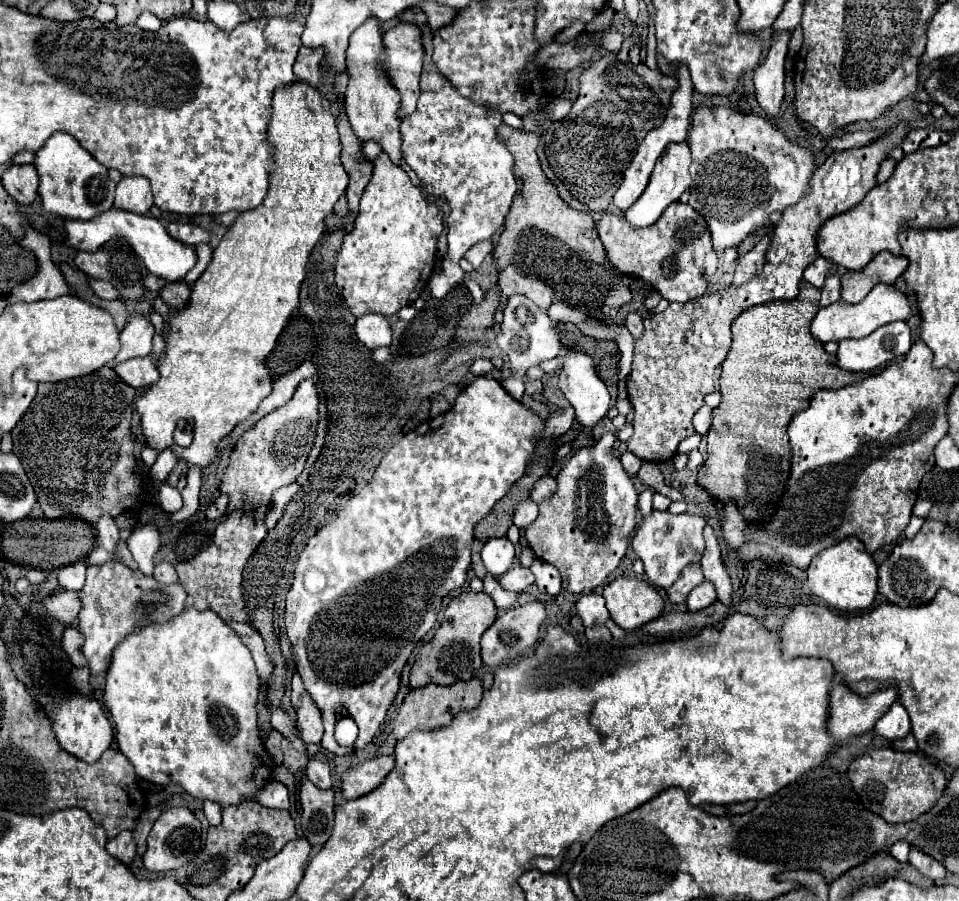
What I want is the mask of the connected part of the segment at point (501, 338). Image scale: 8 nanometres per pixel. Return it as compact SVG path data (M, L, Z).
M512 296L504 308L504 320L502 320L502 330L496 336L498 346L506 352L510 360L512 372L524 374L530 366L538 366L544 360L556 358L560 348L562 348L562 334L564 334L564 324L550 320L548 312L538 308L530 298L526 296Z

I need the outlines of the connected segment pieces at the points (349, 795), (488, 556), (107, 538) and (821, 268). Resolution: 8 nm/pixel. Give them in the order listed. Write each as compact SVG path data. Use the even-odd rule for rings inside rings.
M376 756L372 760L358 764L356 768L346 770L340 776L342 796L346 800L354 800L372 792L384 780L384 776L392 770L392 764L394 764L394 756Z
M506 536L490 538L482 548L482 562L490 574L502 574L512 566L512 560L514 546Z
M102 514L98 518L96 530L98 530L98 542L96 544L102 546L108 552L114 552L116 550L116 542L120 540L120 532L118 532L118 526L114 524L114 518L110 514Z
M820 256L820 258L816 258L816 260L804 270L804 280L810 282L812 286L816 286L816 288L822 288L826 276L830 274L830 268L832 268L832 262L828 262L828 260L824 260L824 258Z

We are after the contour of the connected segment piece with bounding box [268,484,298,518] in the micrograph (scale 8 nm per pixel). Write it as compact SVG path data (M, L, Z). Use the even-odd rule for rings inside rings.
M290 484L290 486L284 486L284 488L278 488L272 496L272 504L270 504L270 516L272 518L280 518L282 512L284 512L284 506L292 500L292 496L298 492L298 484Z

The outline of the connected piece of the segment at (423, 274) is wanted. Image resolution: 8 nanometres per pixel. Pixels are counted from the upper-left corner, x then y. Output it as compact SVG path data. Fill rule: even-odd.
M380 154L380 158L376 158L372 164L374 174L362 194L354 230L344 236L344 244L336 260L336 286L354 316L362 316L364 312L392 316L402 306L412 304L428 284L436 266L436 240L442 232L444 214L436 208L436 204L426 200L420 186L412 184L410 176L396 166L388 154Z

